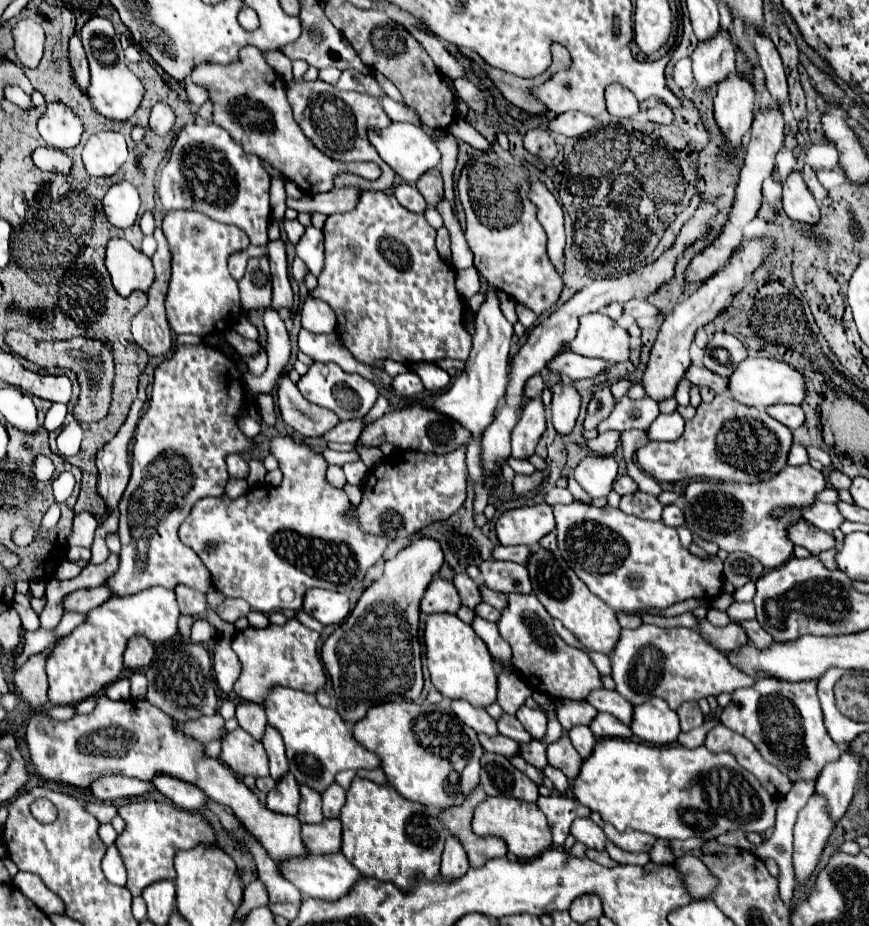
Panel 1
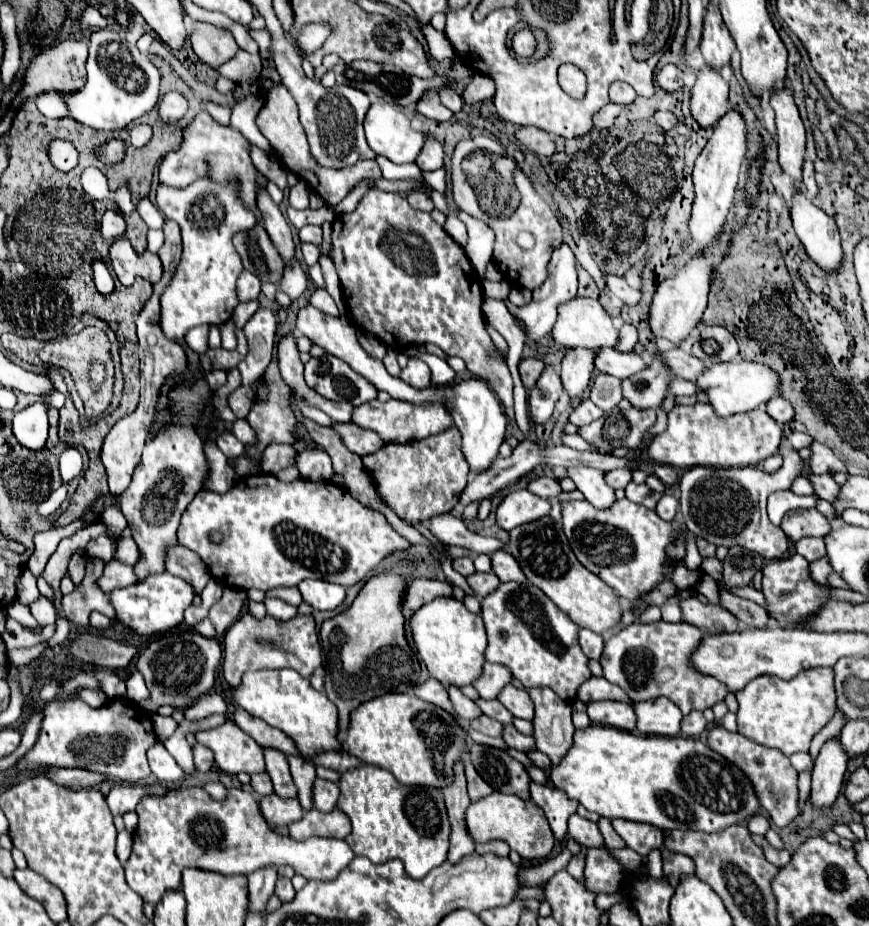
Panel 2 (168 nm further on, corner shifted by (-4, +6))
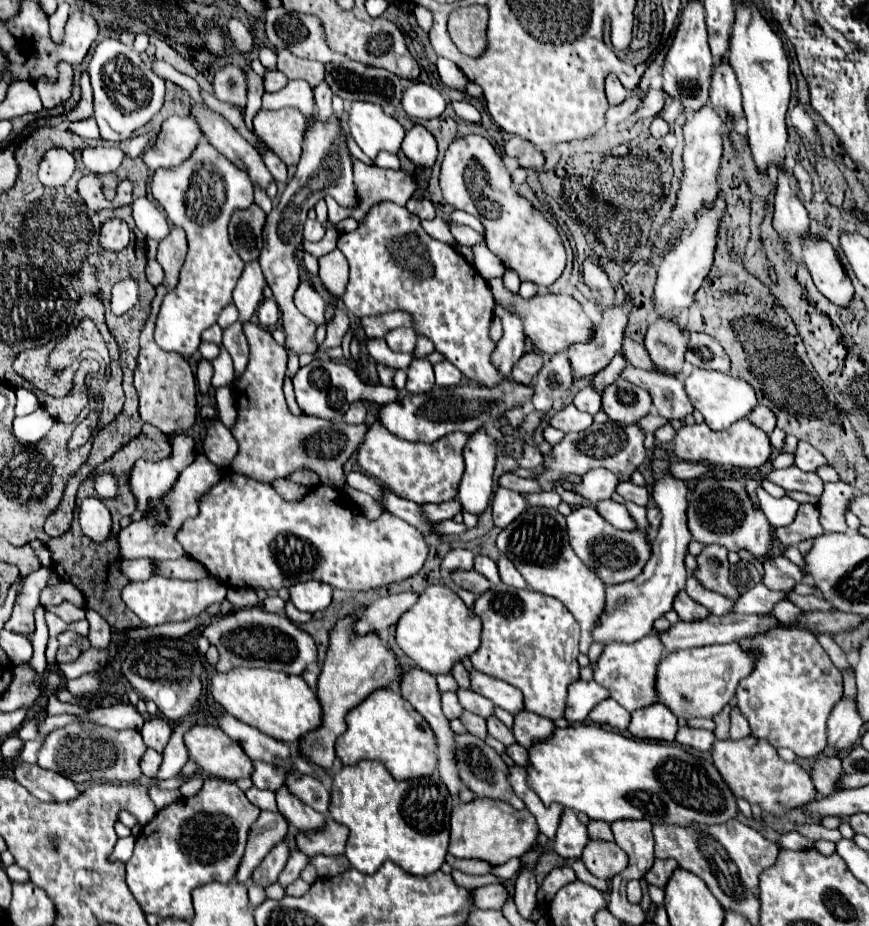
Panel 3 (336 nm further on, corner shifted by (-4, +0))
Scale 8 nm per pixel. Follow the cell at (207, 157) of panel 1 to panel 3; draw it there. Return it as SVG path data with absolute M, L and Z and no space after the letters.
M170 116L164 120L154 146L144 152L142 160L150 170L172 168L182 164L200 140L202 132L196 128L196 120L188 120L188 116Z

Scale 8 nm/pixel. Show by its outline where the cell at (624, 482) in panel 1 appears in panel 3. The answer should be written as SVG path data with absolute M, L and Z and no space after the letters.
M596 468L580 476L578 484L572 484L572 482L560 482L560 484L570 492L580 494L586 504L596 504L614 494L618 478L612 476L612 472L608 472L606 468Z

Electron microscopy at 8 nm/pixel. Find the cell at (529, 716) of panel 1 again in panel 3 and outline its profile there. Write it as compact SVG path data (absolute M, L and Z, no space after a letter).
M474 668L468 670L468 674L470 674L470 688L474 692L486 696L488 700L492 700L496 706L508 710L510 714L516 714L516 712L520 712L520 708L524 708L518 688L510 686L508 682L504 682L500 678L478 672Z

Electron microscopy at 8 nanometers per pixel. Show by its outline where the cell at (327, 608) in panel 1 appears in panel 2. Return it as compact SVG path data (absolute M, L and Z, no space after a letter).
M304 580L298 588L304 602L318 610L336 610L346 598L346 590L342 586L324 580Z

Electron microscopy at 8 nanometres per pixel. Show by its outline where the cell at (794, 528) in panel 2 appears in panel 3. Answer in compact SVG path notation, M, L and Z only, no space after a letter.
M800 504L796 520L790 526L776 528L774 534L784 546L792 546L792 544L798 544L802 540L814 540L814 536L824 534L824 530L820 528L818 516L820 516L818 514L818 506L814 506L814 504Z

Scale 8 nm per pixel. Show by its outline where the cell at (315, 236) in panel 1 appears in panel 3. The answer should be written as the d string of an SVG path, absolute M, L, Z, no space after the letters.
M306 220L304 224L304 240L318 242L324 238L324 226L318 220Z

